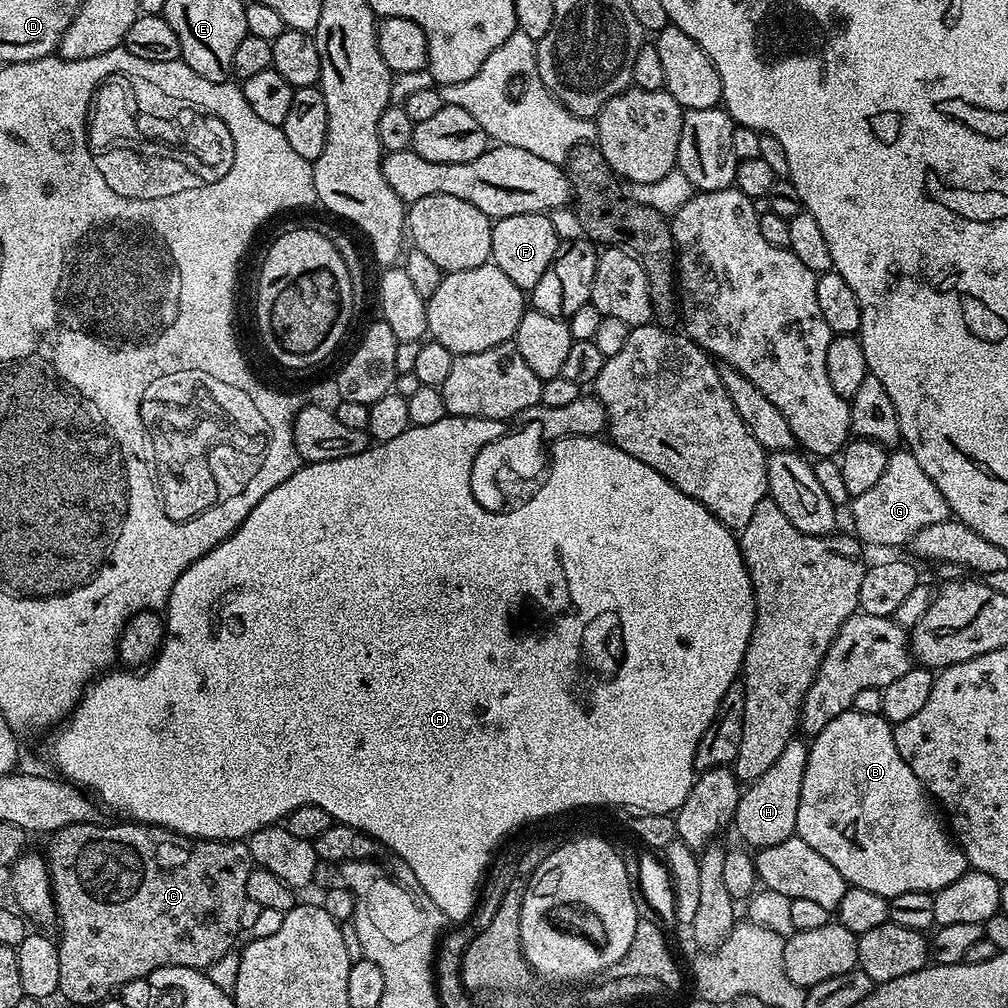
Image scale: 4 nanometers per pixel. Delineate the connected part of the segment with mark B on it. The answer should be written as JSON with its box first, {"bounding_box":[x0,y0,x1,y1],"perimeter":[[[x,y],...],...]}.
{"bounding_box":[796,710,970,898],"perimeter":[[[853,710],[843,712],[838,714],[838,718],[831,720],[820,733],[811,737],[808,744],[806,774],[802,778],[802,794],[798,802],[796,835],[802,842],[806,842],[806,846],[818,850],[818,854],[822,854],[822,858],[826,858],[826,862],[830,862],[830,866],[834,866],[834,870],[838,870],[838,874],[842,874],[844,881],[851,887],[870,890],[873,894],[882,894],[889,898],[898,894],[906,894],[910,890],[922,890],[935,894],[938,890],[950,886],[950,882],[962,878],[962,874],[970,868],[960,845],[956,843],[951,831],[946,827],[937,805],[925,792],[924,783],[917,778],[914,770],[910,770],[910,766],[906,766],[902,754],[898,754],[898,746],[894,742],[893,725],[889,724],[880,714],[860,713]]]}

